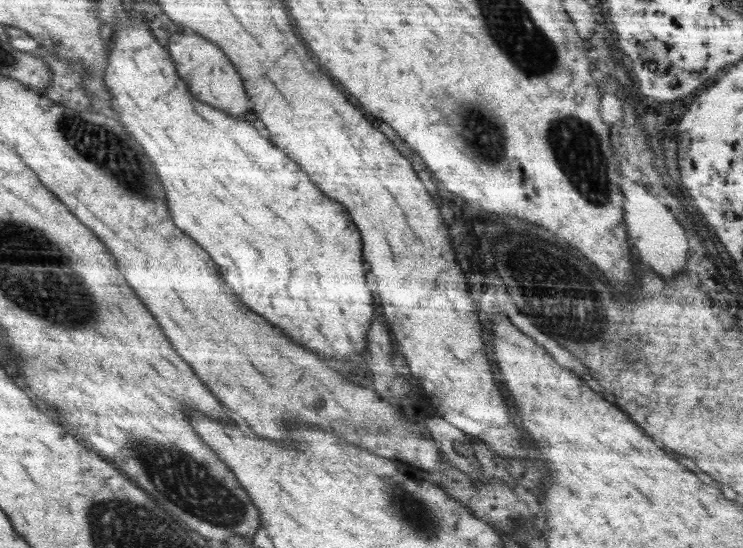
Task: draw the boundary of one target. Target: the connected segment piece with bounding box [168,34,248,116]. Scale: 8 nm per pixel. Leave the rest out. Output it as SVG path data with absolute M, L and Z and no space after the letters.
M176 34L170 38L168 52L172 54L178 76L188 84L188 90L194 92L192 96L196 96L200 102L212 104L214 108L224 110L230 116L240 116L248 110L248 96L244 92L242 80L216 44L204 40L198 34Z

